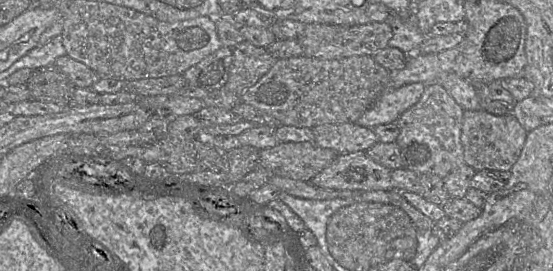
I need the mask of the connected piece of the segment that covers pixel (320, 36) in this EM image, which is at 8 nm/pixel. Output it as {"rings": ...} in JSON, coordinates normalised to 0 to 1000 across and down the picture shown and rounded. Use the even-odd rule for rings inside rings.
{"rings":[[[700,77],[638,96],[562,85],[553,92],[552,114],[541,151],[550,207],[599,221],[635,207],[676,207],[685,185],[702,170],[702,155],[709,133],[711,114]]]}

